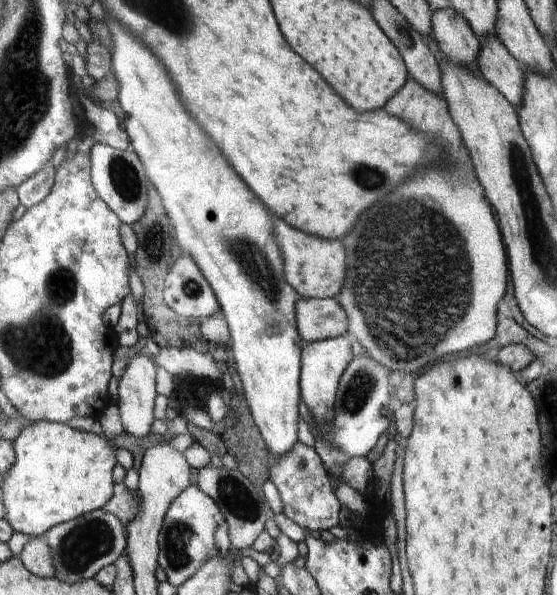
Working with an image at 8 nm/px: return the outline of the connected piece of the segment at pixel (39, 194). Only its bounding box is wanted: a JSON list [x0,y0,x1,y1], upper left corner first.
[17,162,55,208]

